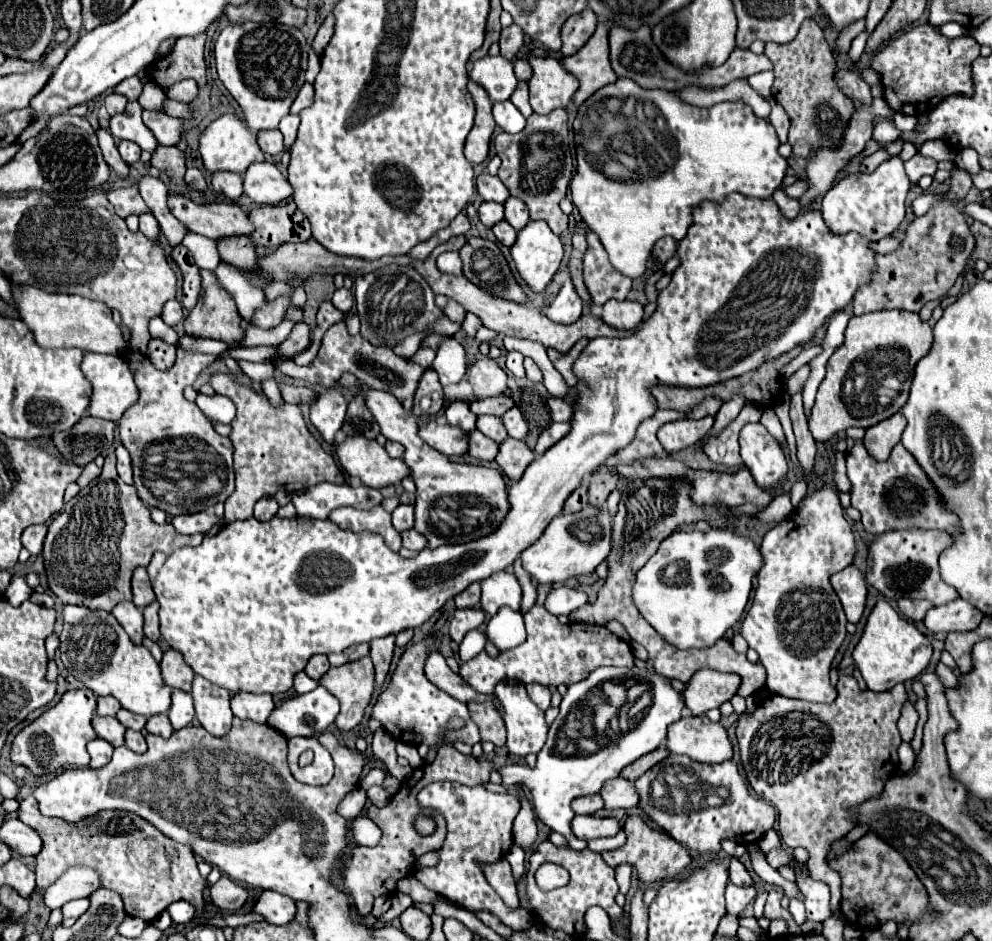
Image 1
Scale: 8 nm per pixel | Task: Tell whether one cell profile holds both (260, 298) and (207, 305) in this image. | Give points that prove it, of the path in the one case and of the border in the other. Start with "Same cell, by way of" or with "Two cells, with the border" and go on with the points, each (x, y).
Two cells, with the border (213, 271), (221, 286), (235, 297), (238, 311), (244, 318), (244, 321)

